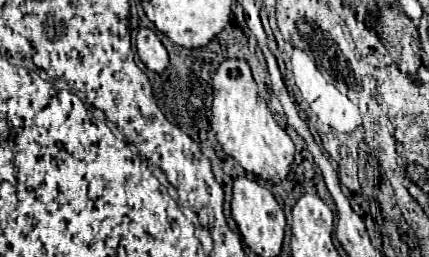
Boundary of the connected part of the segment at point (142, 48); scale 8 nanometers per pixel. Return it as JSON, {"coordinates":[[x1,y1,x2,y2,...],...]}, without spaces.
{"coordinates":[[140,29,138,37,136,37,136,49,138,55,142,59,142,63,156,73,162,73,168,65,168,53,162,45,162,41,158,39,158,35,150,29]]}

